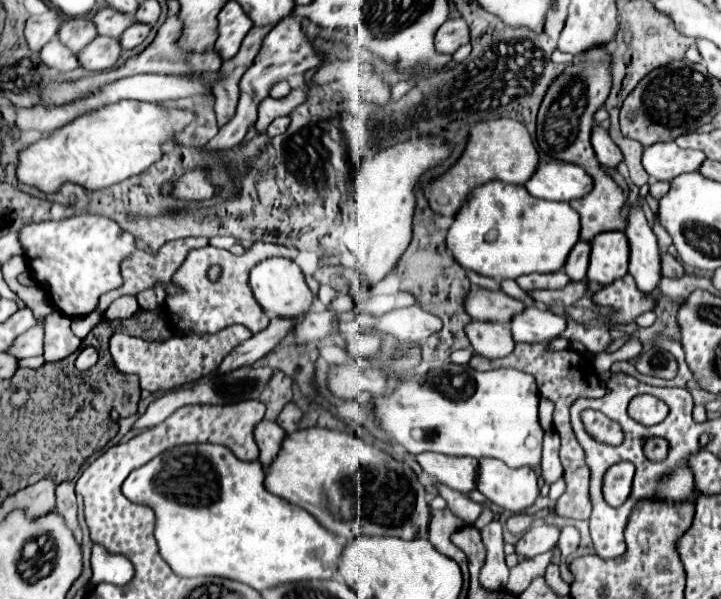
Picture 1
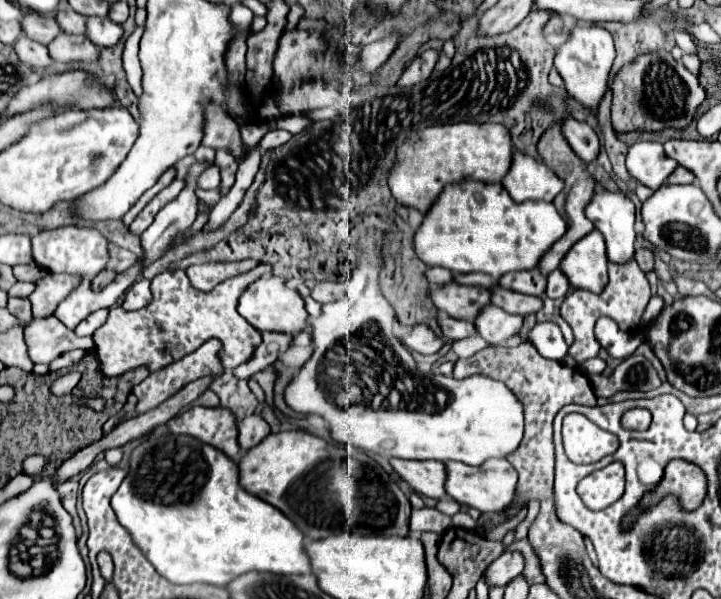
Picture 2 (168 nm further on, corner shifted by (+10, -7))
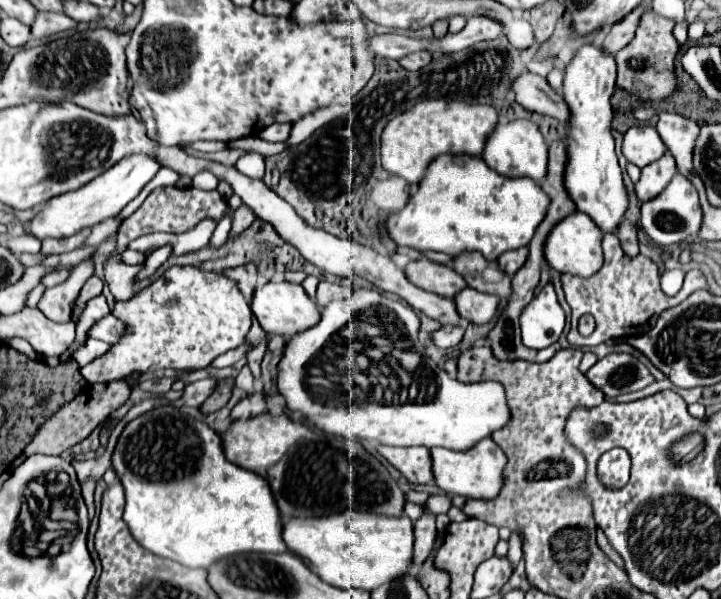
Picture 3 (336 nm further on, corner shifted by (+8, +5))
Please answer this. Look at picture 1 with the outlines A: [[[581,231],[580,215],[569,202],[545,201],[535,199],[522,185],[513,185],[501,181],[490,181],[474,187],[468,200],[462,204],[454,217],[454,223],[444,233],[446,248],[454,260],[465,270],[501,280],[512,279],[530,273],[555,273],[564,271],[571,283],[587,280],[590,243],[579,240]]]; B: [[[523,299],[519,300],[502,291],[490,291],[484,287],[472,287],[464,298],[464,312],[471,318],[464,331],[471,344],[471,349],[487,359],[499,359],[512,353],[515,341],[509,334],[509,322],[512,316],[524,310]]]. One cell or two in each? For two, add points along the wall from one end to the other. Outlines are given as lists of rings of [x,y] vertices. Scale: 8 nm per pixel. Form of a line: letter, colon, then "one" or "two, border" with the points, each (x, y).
A: two, border (578, 239), (569, 251), (562, 267), (563, 269)
B: two, border (471, 320), (490, 321), (508, 324)

